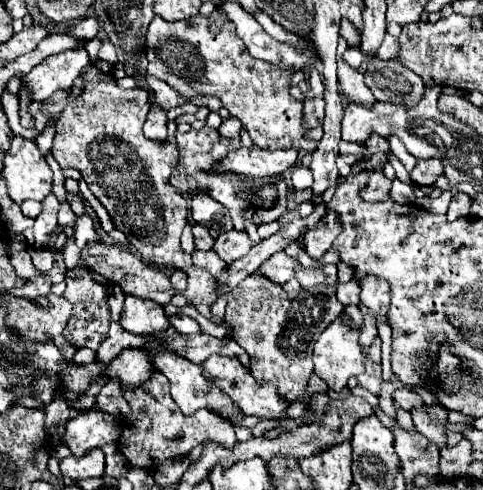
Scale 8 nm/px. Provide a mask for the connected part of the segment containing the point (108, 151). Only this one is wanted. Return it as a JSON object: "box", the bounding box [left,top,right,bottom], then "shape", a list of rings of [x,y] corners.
{"box":[53,65,223,325],"shape":[[[87,65],[81,73],[81,77],[87,83],[87,89],[83,95],[75,101],[71,101],[65,111],[61,113],[55,139],[53,139],[53,157],[65,167],[75,167],[81,171],[85,183],[89,185],[91,193],[103,203],[107,213],[111,215],[111,221],[115,229],[127,235],[129,247],[133,253],[139,253],[145,265],[173,265],[181,267],[189,275],[189,285],[185,291],[185,297],[195,305],[195,309],[207,317],[211,323],[221,325],[223,319],[215,317],[211,313],[211,305],[217,299],[217,279],[213,275],[207,275],[207,271],[197,269],[191,263],[191,255],[185,253],[179,245],[179,237],[183,227],[187,225],[187,199],[175,187],[169,183],[169,175],[173,173],[177,165],[177,145],[171,141],[153,141],[143,135],[143,123],[149,111],[147,91],[135,87],[135,89],[119,89],[109,75],[103,75],[95,65]]]}

